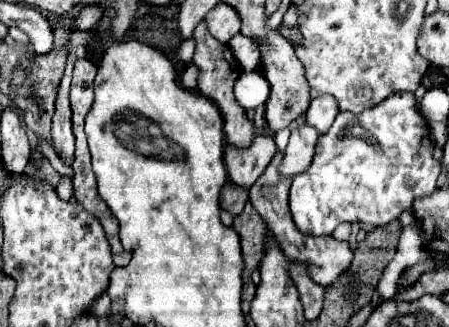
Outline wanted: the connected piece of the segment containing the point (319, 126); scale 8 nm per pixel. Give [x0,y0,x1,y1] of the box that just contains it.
[305,95,339,135]

